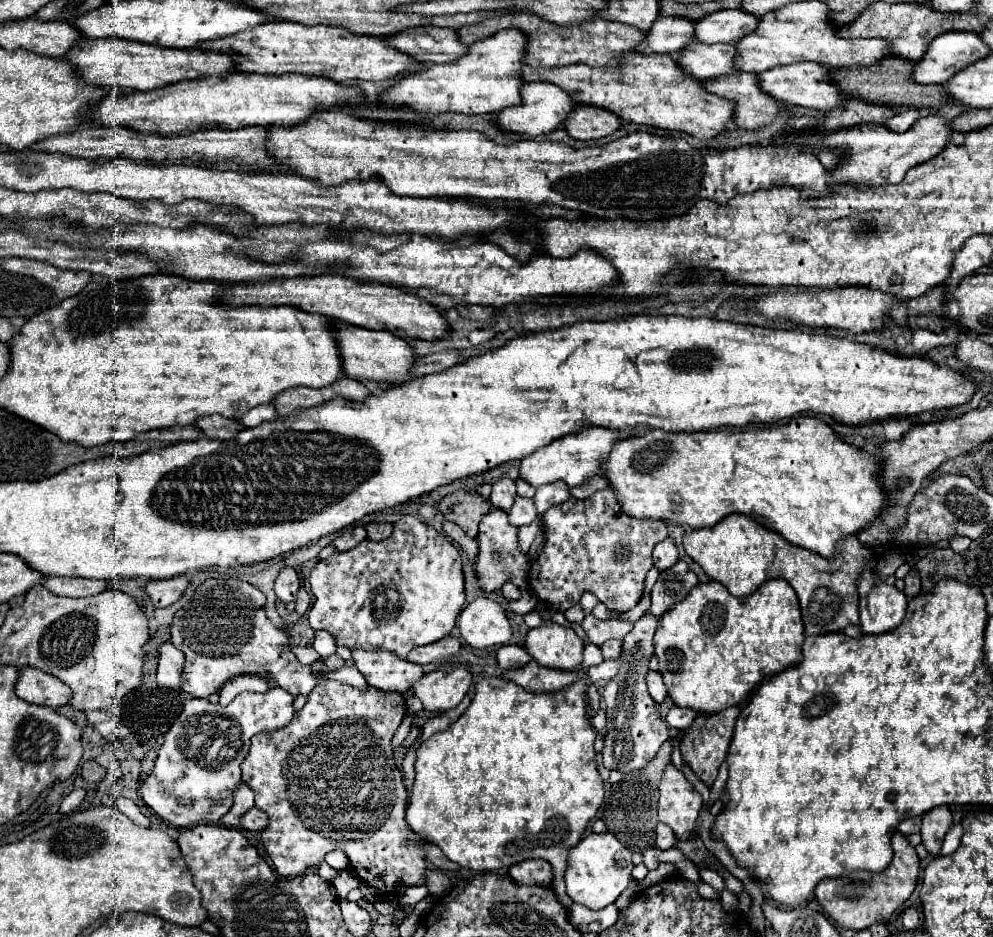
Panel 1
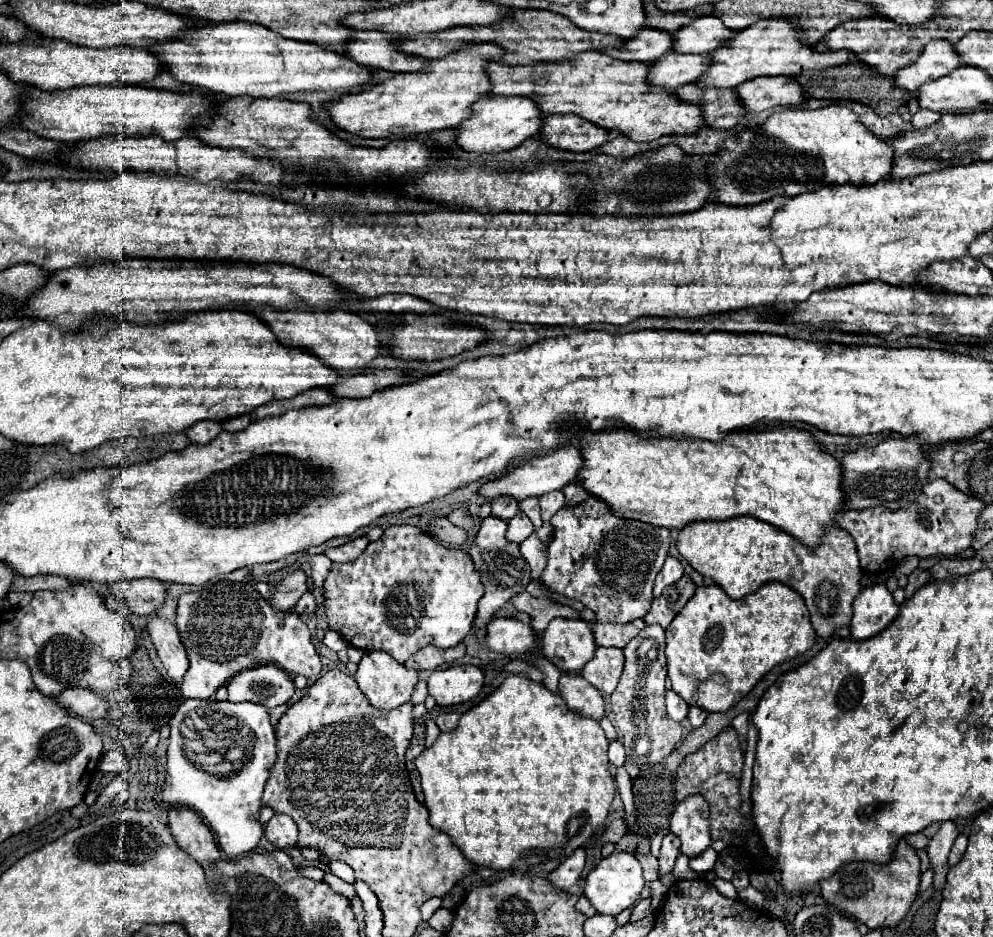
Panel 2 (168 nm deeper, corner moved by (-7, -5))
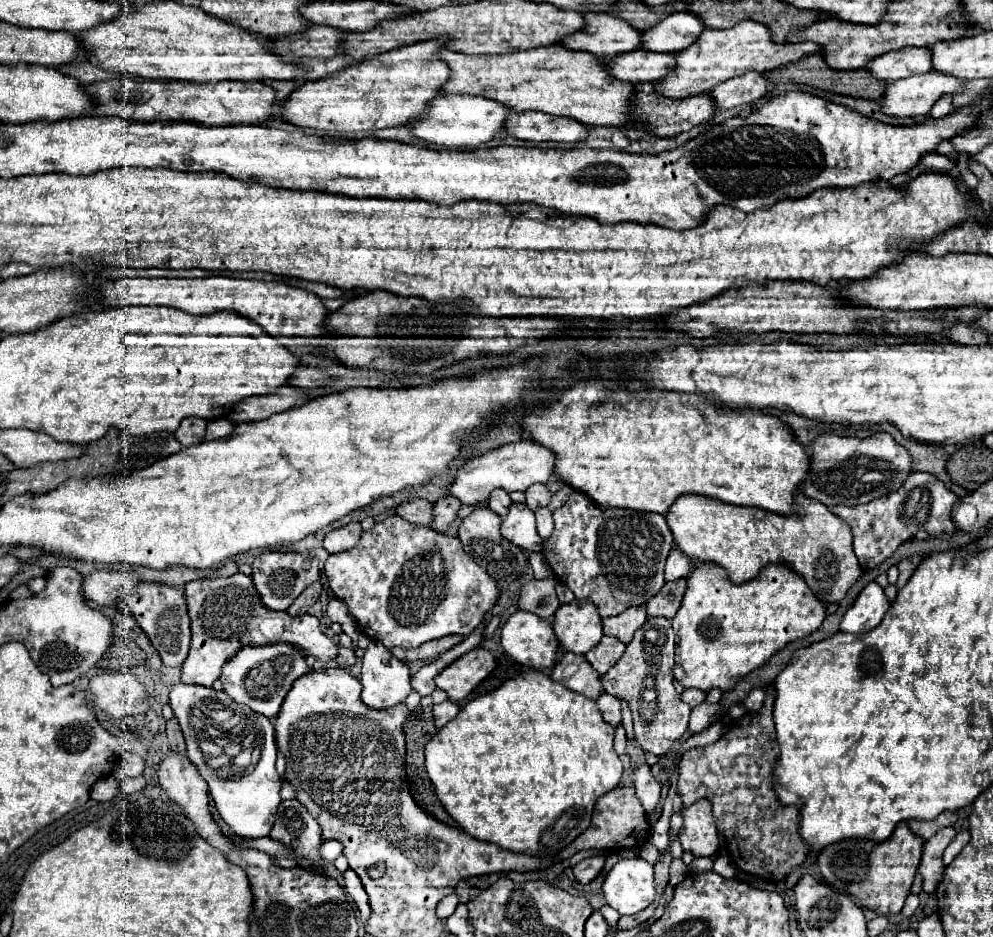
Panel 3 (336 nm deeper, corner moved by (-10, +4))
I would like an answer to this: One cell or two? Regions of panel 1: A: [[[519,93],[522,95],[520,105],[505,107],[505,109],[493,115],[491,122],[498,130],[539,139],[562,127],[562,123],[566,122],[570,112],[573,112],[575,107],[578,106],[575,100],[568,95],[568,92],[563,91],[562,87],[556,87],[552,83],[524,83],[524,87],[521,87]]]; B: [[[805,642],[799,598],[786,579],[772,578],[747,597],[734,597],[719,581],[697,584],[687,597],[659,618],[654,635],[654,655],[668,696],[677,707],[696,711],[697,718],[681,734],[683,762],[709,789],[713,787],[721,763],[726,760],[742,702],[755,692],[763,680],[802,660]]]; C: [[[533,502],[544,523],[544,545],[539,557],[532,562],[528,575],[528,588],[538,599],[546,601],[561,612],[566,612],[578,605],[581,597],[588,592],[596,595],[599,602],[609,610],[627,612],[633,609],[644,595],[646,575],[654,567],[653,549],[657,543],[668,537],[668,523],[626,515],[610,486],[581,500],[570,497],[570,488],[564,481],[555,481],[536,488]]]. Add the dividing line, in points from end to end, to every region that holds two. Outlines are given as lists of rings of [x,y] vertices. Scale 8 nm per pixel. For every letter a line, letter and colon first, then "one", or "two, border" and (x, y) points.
A: one
B: two, border (740, 706), (728, 706), (716, 712), (699, 715)
C: two, border (570, 498), (554, 504), (540, 516)

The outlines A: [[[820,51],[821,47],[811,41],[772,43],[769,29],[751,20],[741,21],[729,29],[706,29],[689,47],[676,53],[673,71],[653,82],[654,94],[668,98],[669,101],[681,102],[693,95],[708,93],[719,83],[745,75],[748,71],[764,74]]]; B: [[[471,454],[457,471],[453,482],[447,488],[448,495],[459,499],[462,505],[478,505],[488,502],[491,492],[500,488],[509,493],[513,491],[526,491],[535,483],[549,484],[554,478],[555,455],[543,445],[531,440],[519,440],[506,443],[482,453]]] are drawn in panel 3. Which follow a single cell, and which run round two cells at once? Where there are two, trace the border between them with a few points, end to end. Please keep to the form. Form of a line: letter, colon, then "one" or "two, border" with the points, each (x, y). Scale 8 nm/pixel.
A: one
B: one

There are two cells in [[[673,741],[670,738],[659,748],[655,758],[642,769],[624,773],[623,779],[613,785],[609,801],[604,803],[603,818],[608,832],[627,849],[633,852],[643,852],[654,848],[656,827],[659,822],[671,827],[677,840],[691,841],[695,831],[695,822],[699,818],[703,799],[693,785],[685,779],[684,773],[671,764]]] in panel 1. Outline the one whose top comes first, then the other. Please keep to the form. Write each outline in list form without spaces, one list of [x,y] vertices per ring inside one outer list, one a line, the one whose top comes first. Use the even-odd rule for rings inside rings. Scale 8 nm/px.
[[[670,738],[659,748],[655,758],[642,769],[624,773],[623,779],[613,785],[609,801],[604,803],[603,818],[607,825],[608,832],[615,835],[616,839],[627,849],[633,852],[643,852],[646,849],[654,848],[656,841],[656,827],[659,824],[657,806],[659,802],[659,784],[668,765],[671,764],[671,751],[673,741]]]
[[[670,764],[659,784],[659,821],[671,827],[677,840],[691,841],[703,799],[681,770]]]

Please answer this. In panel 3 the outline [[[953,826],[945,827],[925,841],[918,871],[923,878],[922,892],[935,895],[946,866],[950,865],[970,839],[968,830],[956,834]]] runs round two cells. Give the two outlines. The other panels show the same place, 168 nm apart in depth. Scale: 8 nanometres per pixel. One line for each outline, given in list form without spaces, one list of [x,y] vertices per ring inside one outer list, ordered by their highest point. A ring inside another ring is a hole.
[[[953,826],[945,827],[925,841],[921,862],[918,865],[918,871],[923,878],[922,892],[924,894],[935,895],[936,887],[941,882],[946,869],[946,865],[943,864],[942,860],[943,852],[955,839],[955,831]]]
[[[967,829],[956,834],[955,839],[953,839],[952,843],[945,848],[945,852],[943,852],[943,864],[946,866],[950,865],[950,863],[955,860],[955,857],[959,855],[959,852],[963,849],[963,847],[965,847],[965,844],[969,841],[969,839],[970,834]]]

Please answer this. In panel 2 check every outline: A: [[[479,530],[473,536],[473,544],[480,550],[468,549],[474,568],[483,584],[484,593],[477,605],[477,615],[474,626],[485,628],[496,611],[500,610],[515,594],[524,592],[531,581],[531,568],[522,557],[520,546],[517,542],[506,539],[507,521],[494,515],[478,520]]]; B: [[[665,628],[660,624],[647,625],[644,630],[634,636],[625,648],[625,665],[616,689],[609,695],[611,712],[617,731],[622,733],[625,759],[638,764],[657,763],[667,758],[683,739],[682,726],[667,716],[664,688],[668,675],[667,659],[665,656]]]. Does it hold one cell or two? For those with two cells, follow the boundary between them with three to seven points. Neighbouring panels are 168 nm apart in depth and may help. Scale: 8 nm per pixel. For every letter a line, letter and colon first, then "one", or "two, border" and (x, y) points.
A: one
B: one

